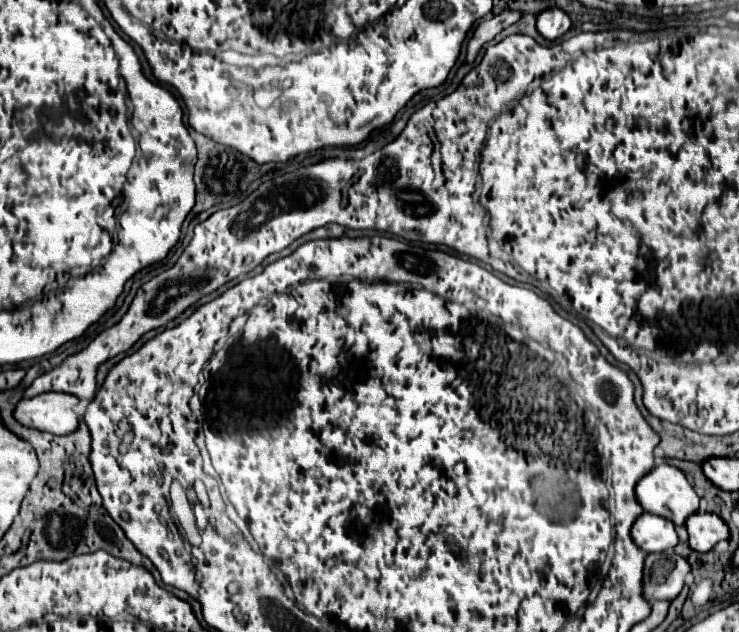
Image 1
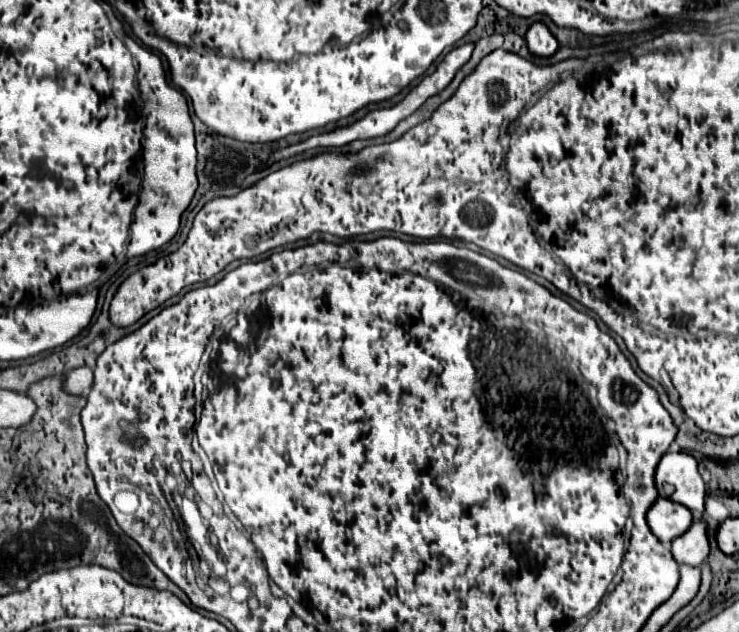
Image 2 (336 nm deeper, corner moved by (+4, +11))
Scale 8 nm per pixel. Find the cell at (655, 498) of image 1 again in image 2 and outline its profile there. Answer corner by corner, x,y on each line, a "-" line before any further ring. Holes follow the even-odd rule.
685,451
665,453
657,465
655,483
661,497
685,505
695,519
701,519
705,483
697,471
697,461
693,455

